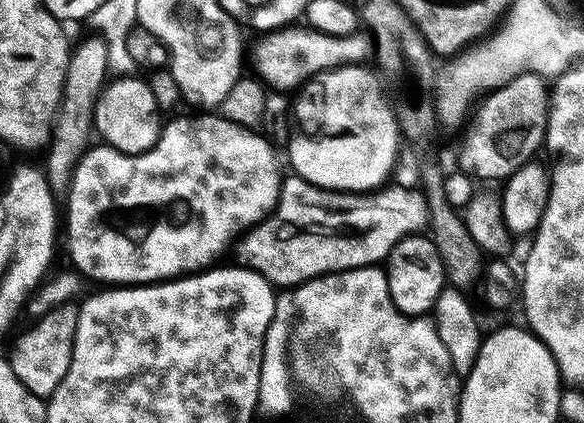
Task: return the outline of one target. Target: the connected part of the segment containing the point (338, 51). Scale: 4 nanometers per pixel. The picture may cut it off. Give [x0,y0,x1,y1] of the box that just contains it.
[258,27,373,91]

